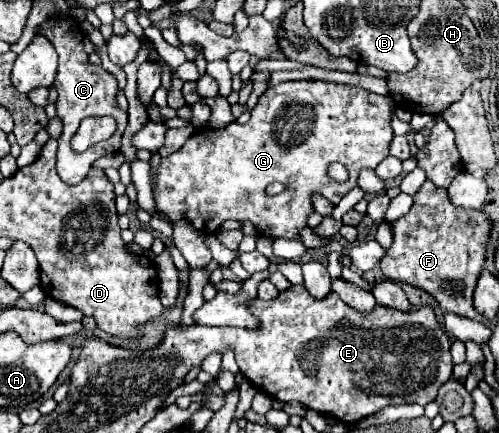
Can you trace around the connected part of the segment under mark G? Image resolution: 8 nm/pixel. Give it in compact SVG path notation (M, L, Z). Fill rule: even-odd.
M308 81L308 97L300 99L292 93L274 97L264 93L252 109L252 119L246 125L232 123L222 129L196 129L178 151L160 161L154 173L154 209L166 215L172 223L186 219L202 235L214 235L220 231L224 221L238 219L254 223L262 237L298 239L298 231L306 227L306 219L314 211L310 201L314 191L322 193L330 203L340 203L340 199L356 187L360 169L376 169L376 165L388 157L388 145L394 137L390 127L392 107L394 103L390 97L376 95L362 87L326 81ZM334 161L348 169L348 181L340 183L328 177L328 165ZM274 181L284 183L286 189L280 195L270 197L264 193L264 187Z

